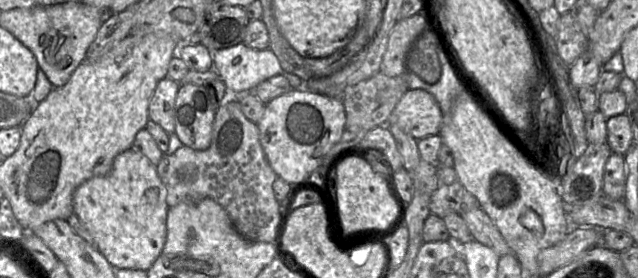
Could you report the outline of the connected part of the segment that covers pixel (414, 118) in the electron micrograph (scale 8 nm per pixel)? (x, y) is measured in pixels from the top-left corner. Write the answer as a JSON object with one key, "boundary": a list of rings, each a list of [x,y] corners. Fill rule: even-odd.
{"boundary":[[[408,89],[389,117],[416,140],[439,134],[443,112],[435,97],[422,89]]]}

